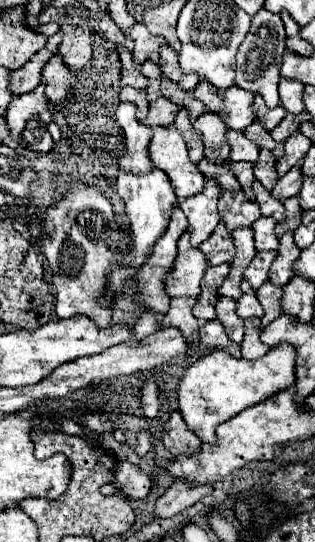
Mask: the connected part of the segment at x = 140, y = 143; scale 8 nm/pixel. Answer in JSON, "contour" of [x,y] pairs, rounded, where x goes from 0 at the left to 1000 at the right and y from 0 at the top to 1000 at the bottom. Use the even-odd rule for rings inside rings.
{"contour":[[[397,188],[381,190],[375,203],[368,203],[375,218],[394,218],[394,244],[400,244],[400,280],[387,288],[375,288],[375,310],[400,314],[400,317],[425,317],[425,321],[463,321],[470,314],[483,314],[483,299],[470,292],[470,262],[483,251],[483,236],[476,244],[457,247],[457,229],[432,221],[432,196],[422,190]]]}

